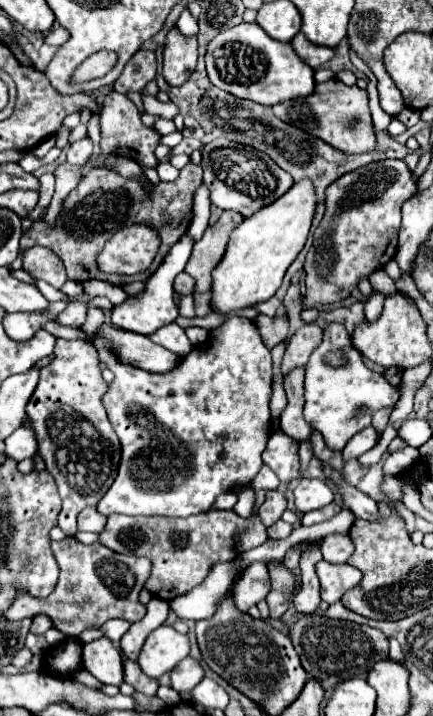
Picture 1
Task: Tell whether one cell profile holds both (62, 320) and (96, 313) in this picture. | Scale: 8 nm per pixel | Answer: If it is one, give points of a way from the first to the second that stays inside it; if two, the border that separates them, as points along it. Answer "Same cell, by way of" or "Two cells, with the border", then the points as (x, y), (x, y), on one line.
Two cells, with the border (80, 329), (84, 322), (86, 321), (87, 309)

